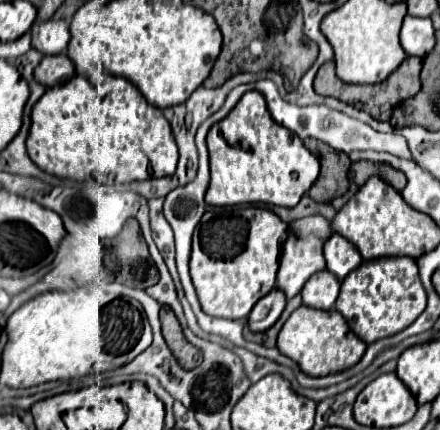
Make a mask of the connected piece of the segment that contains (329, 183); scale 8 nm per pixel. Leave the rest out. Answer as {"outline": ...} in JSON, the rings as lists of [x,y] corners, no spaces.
{"outline":[[[304,139],[304,147],[320,159],[322,171],[318,181],[308,191],[308,197],[316,203],[330,203],[334,197],[340,197],[348,191],[348,167],[350,159],[344,153],[328,149],[322,141]]]}

